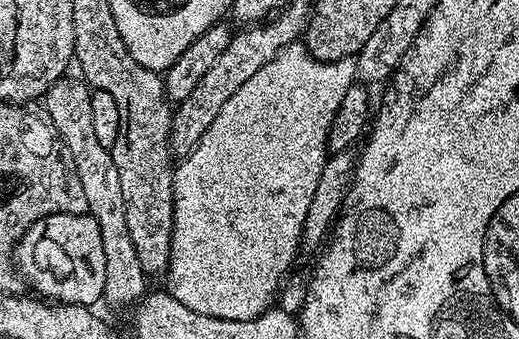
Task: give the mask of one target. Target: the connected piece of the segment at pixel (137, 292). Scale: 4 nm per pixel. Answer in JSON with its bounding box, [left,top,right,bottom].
[43,77,149,305]

